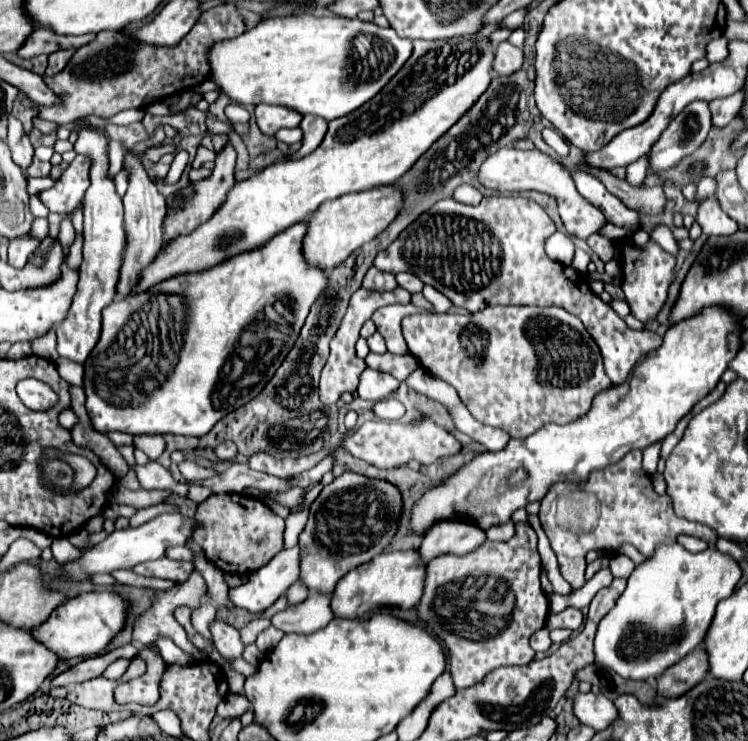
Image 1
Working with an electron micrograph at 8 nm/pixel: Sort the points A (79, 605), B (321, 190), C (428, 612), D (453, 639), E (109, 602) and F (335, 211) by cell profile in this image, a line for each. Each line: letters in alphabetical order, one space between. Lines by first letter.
A E
B
C D
F

